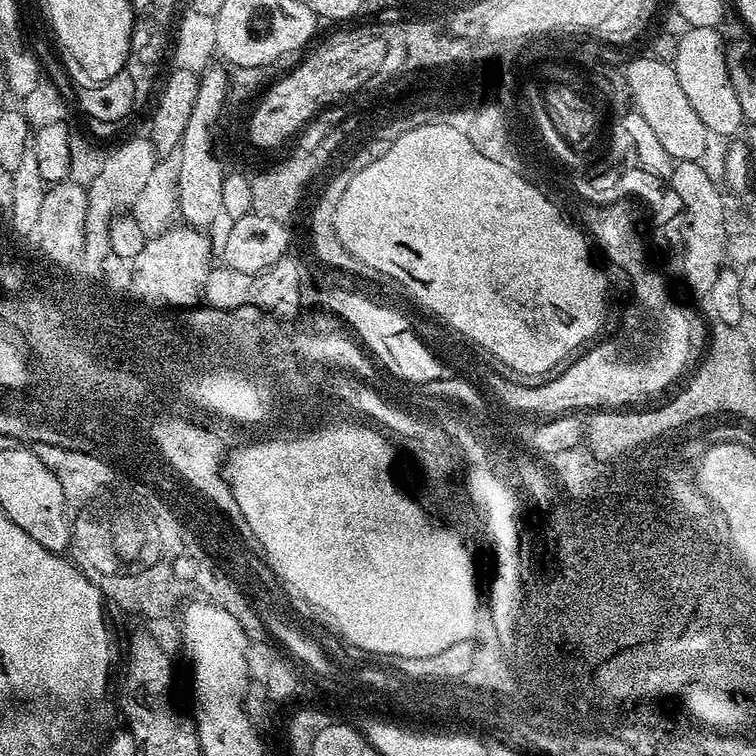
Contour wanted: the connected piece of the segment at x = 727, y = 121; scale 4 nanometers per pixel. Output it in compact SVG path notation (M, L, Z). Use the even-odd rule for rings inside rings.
M689 27L684 31L688 32L679 33L676 42L674 67L686 99L713 137L737 135L741 131L736 125L738 96L734 94L728 77L726 40L719 36L716 28Z

